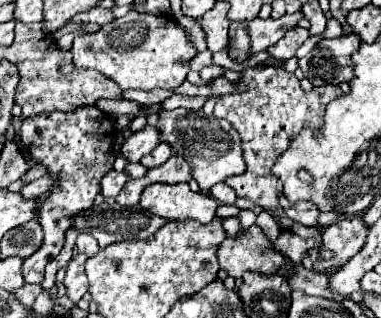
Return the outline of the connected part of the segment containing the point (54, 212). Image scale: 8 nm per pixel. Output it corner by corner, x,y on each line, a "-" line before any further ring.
77,107
73,113
41,113
37,117
27,117
21,123
19,137
29,153
29,159
43,165
55,179
55,185
51,187
49,195
41,199
41,205
37,209
37,221
41,223
45,233
43,245
23,261
25,281
41,283
45,265
59,255
65,243
65,231
69,229
69,223
63,221
69,217
69,213
79,213
93,207
101,177
113,169
115,155
111,153
111,149
115,145
115,137
111,133
99,133
99,129
95,131
91,115
89,119
85,119
85,107

